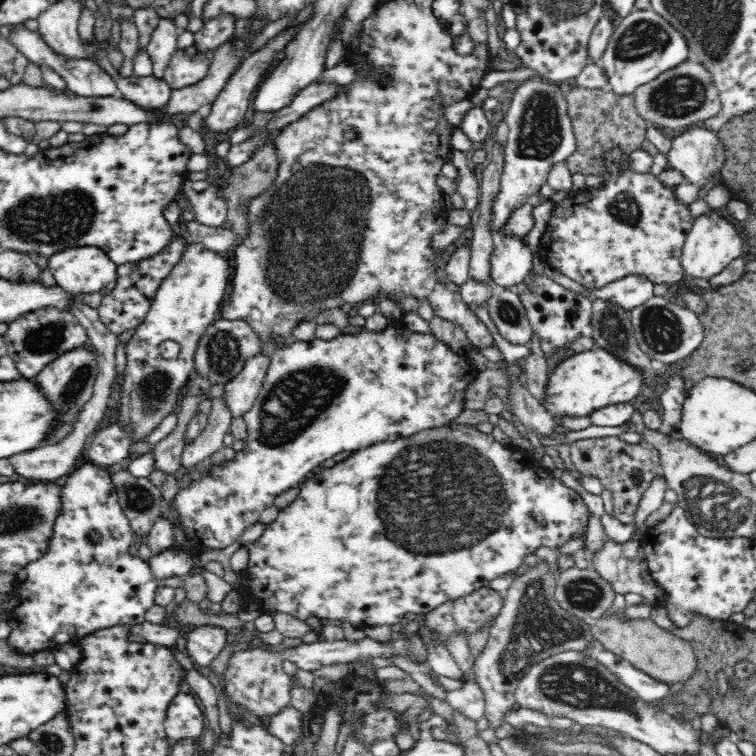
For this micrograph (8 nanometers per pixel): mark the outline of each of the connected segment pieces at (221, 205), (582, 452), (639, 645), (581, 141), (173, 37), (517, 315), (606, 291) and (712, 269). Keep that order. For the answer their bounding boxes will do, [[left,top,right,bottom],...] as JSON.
[[188,188,227,228],[569,437,662,524],[589,613,699,684],[565,84,651,176],[147,18,178,80],[487,290,533,345],[590,275,654,311],[680,209,742,281]]

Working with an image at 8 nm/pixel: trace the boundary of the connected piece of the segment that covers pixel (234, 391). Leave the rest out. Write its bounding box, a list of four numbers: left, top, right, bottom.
[221,355,269,418]

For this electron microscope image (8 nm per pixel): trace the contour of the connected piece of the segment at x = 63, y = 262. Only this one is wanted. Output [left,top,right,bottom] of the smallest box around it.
[47,246,117,296]

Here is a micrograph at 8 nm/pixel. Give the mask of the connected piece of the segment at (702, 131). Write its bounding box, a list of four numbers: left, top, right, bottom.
[667,125,725,189]

